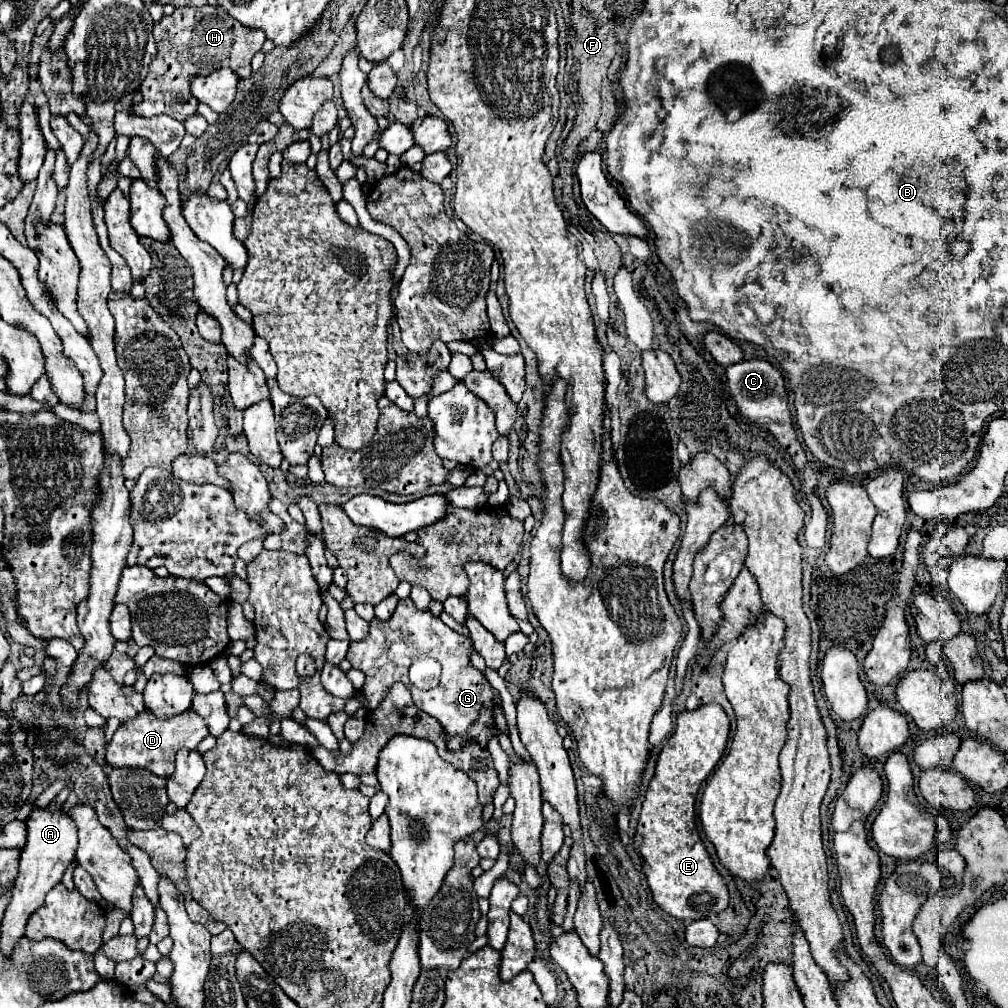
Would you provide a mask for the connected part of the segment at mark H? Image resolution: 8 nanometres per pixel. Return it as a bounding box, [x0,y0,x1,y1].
[130,6,266,122]

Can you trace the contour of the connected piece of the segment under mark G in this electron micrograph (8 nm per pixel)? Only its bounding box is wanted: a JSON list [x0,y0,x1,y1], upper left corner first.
[346,598,502,752]

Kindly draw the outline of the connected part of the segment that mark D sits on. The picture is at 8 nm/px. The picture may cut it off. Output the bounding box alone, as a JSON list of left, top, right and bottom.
[106,710,210,778]

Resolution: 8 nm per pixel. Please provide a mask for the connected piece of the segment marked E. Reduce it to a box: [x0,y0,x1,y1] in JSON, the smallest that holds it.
[634,704,730,920]

